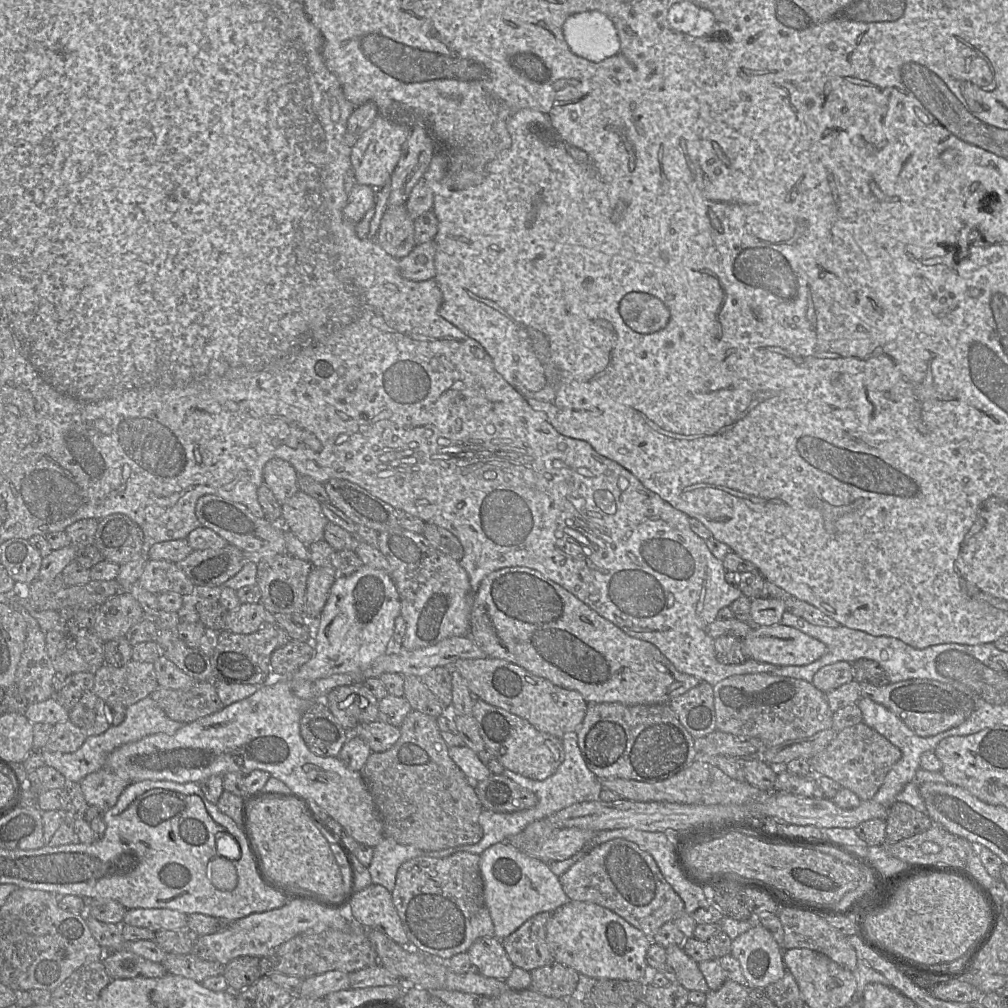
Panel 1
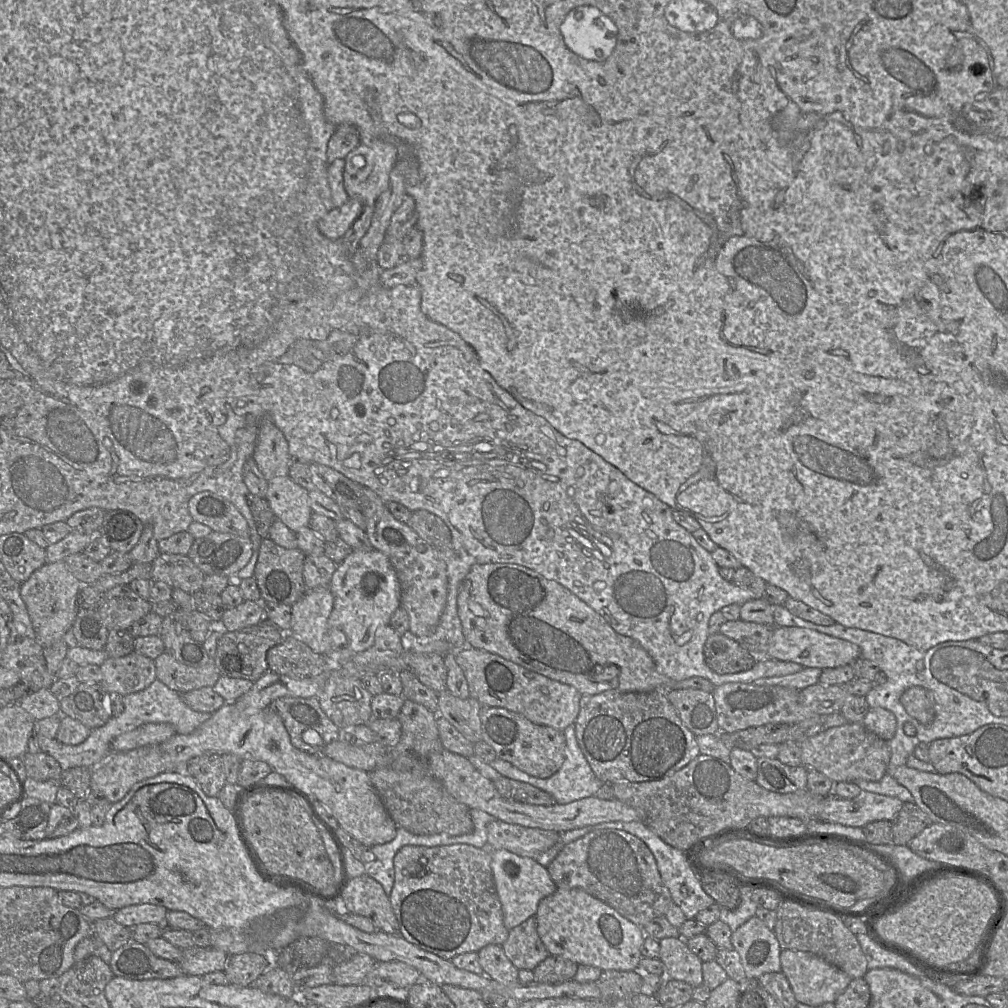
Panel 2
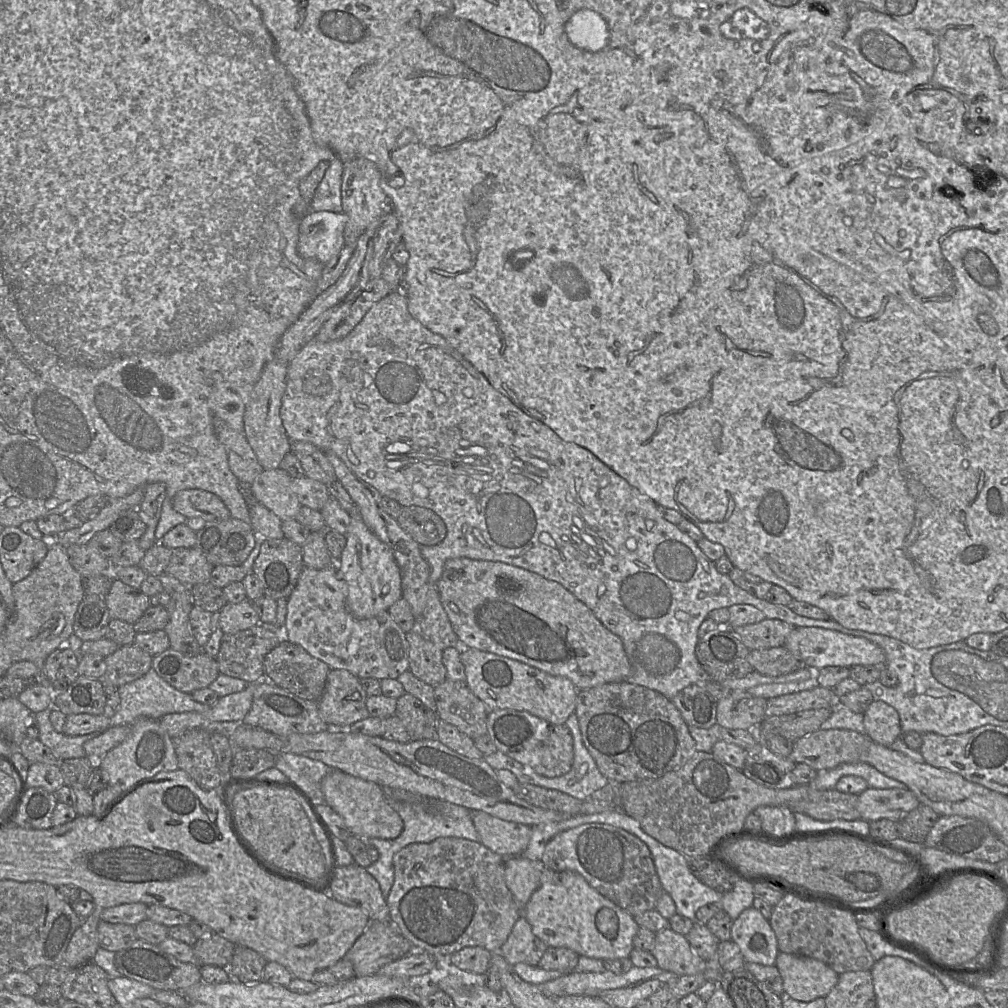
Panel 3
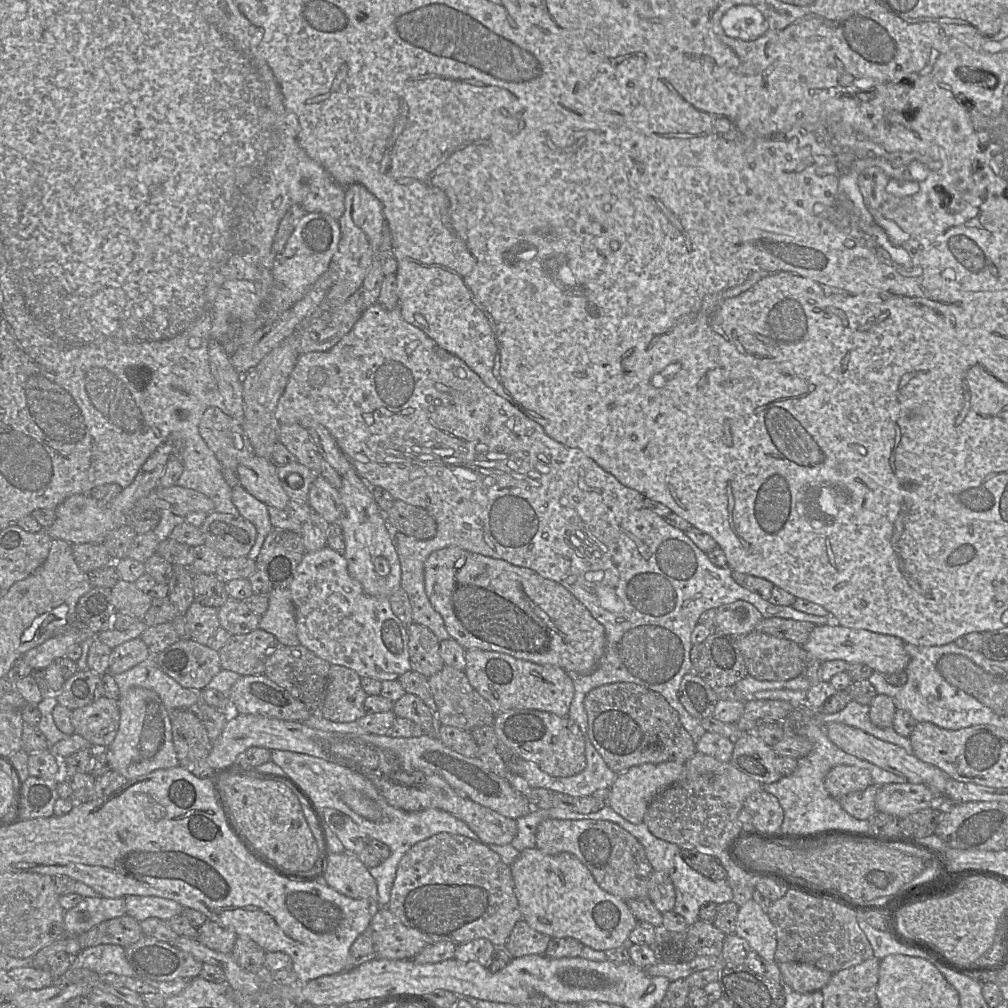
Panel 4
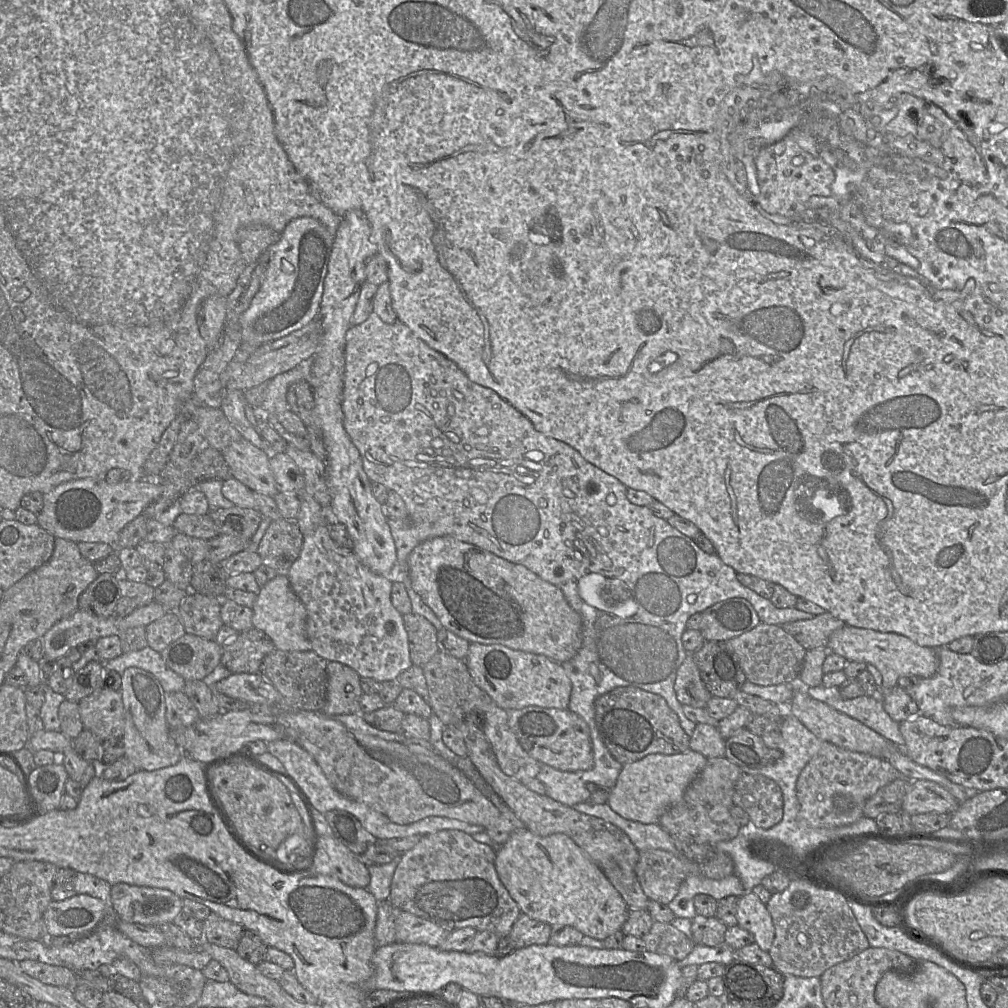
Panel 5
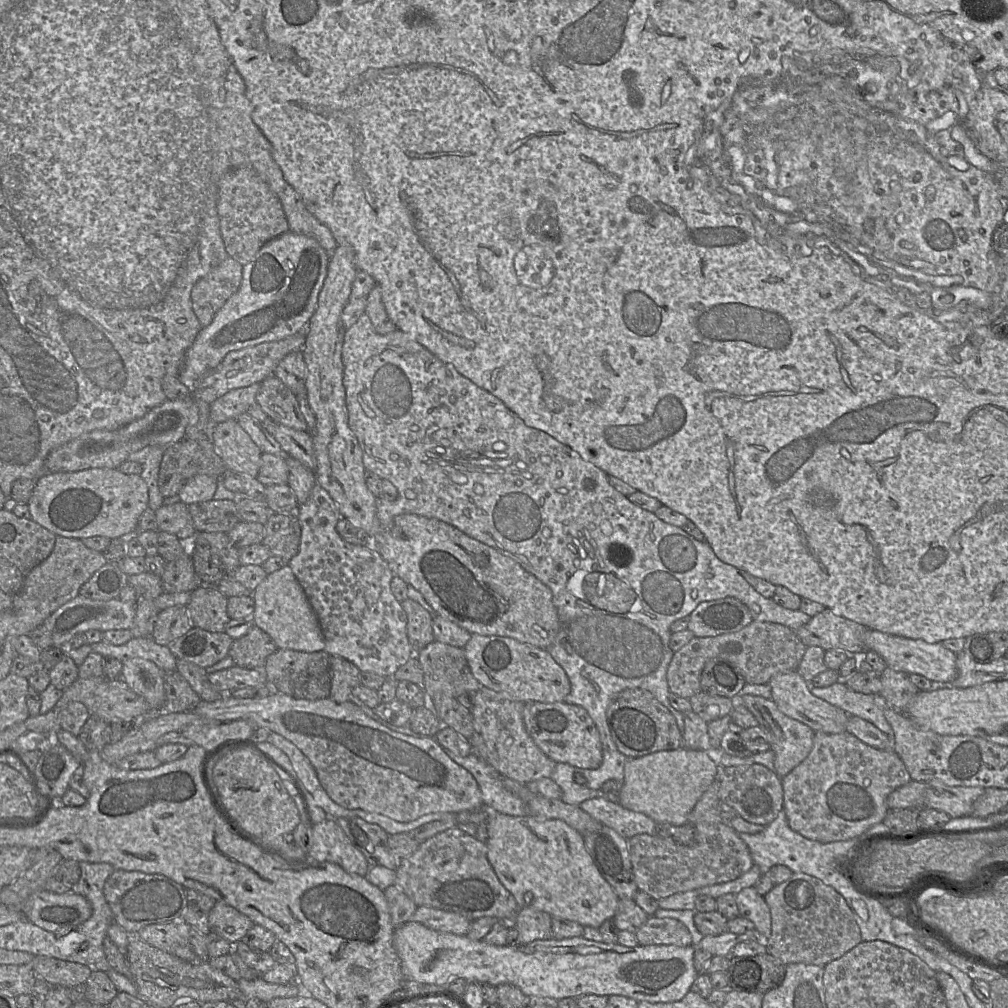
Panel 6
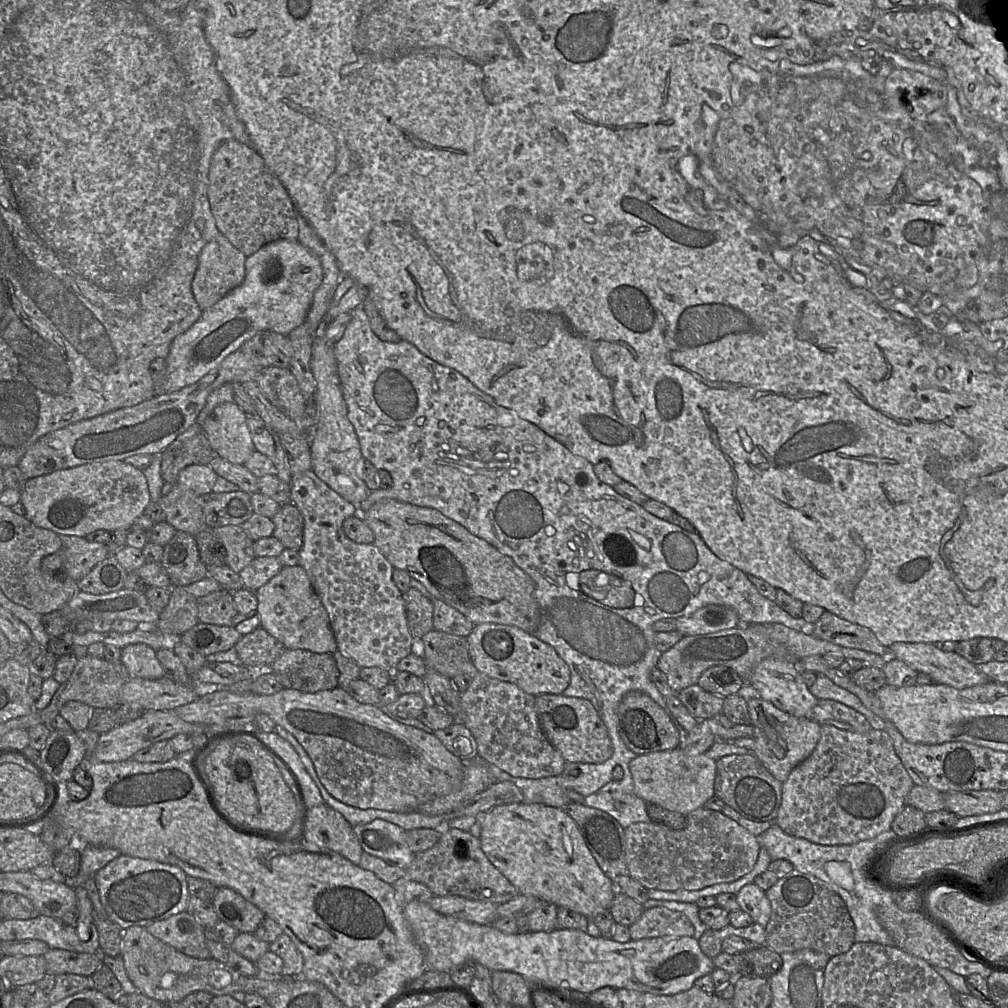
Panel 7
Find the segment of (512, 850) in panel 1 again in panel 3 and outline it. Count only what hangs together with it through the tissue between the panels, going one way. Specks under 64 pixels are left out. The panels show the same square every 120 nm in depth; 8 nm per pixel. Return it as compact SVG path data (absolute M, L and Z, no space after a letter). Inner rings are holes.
M523 856L505 859L505 883L520 910L520 916L531 895L540 886L541 862Z

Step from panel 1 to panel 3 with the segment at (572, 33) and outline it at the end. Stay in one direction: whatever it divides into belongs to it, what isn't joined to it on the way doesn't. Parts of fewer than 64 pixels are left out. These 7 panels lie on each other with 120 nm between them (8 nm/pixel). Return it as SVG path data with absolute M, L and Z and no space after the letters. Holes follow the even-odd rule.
M589 9L576 11L566 22L565 32L575 47L588 52L601 51L609 42L607 22Z

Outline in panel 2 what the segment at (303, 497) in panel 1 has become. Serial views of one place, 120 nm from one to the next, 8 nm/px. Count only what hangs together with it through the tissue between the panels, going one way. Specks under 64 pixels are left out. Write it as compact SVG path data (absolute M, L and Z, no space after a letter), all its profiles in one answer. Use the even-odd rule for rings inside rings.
M289 476L275 477L268 481L265 499L274 513L293 532L309 527L313 513L309 491L295 483Z

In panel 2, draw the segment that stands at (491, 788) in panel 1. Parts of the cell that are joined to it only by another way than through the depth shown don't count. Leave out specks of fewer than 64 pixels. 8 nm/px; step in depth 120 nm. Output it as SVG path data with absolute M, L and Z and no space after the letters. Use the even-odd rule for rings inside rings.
M500 777L493 784L503 798L537 806L552 806L556 804L554 798L547 792L528 783Z

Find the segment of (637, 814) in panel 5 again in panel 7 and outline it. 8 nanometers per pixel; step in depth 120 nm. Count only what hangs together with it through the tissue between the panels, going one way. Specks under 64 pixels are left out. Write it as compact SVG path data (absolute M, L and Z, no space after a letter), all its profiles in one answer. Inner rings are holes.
M681 748L637 755L629 764L635 794L646 803L657 804L686 816L715 795L716 761L706 755L688 755Z

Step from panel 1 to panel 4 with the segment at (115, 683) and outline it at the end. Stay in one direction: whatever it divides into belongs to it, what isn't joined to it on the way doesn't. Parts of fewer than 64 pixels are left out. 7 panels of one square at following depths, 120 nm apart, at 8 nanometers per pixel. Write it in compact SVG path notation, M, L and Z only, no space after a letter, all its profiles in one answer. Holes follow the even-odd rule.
M134 638L112 649L108 673L117 675L123 673L146 660L150 652L140 638Z

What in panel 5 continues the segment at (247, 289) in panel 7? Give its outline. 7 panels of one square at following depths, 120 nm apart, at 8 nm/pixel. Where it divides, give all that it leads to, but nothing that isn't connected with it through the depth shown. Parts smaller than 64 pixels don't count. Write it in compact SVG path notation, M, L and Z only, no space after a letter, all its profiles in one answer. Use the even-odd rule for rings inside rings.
M299 217L287 224L279 239L267 249L267 265L260 288L240 318L241 343L262 345L282 338L318 318L334 240L328 229L314 218Z

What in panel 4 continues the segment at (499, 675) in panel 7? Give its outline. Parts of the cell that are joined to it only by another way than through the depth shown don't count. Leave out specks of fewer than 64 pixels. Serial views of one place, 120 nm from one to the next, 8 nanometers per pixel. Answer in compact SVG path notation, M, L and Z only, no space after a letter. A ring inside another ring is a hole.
M468 649L465 673L471 686L491 705L495 714L512 709L549 712L568 716L574 697L572 677L563 669L518 659L508 654L481 649Z

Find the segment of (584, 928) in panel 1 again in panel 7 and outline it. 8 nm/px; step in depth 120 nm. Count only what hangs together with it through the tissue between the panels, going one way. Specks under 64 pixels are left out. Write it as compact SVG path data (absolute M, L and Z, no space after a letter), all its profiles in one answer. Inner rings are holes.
M512 803L495 806L480 812L476 822L481 826L481 848L489 861L518 889L521 894L549 901L591 917L609 909L616 893L616 885L601 870L592 856L574 820L563 808L544 804Z

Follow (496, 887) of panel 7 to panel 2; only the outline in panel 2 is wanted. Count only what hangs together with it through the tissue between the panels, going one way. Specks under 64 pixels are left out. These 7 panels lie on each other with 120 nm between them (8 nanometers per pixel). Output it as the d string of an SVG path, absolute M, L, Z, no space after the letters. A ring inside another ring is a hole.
M468 844L403 846L394 857L395 879L389 895L399 924L398 935L449 961L459 954L478 952L489 944L501 946L509 930L503 923L491 859L490 849Z

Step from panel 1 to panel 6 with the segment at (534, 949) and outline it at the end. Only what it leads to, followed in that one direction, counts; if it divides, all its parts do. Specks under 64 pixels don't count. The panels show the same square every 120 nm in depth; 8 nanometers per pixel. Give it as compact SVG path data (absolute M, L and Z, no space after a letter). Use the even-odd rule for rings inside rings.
M519 908L515 916L515 927L519 934L519 944L552 938L552 916L533 908Z

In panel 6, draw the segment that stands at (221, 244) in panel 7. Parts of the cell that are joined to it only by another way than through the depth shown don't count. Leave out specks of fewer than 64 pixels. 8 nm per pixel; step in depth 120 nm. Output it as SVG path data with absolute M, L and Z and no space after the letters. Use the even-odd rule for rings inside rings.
M228 256L193 286L192 308L202 327L208 326L226 301L237 292L242 282L242 268L238 261Z

